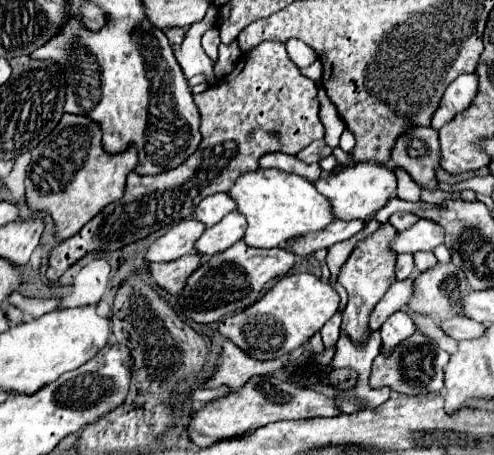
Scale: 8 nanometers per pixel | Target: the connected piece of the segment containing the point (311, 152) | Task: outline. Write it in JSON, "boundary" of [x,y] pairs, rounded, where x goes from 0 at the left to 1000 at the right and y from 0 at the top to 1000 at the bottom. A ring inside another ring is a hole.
{"boundary":[[[634,312],[626,321],[617,321],[609,334],[601,334],[601,347],[613,352],[617,360],[634,360],[634,356],[646,356],[662,343],[670,343],[670,325],[658,316],[658,312]]]}

